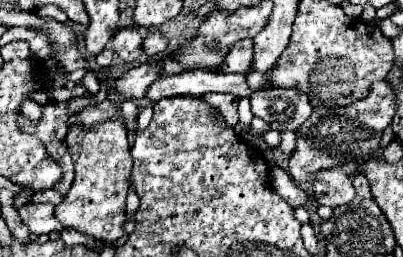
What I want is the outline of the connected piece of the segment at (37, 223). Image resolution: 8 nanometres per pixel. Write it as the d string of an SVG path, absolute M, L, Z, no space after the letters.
M28 203L20 211L20 219L34 235L50 235L60 233L64 227L56 221L54 206L49 203Z

